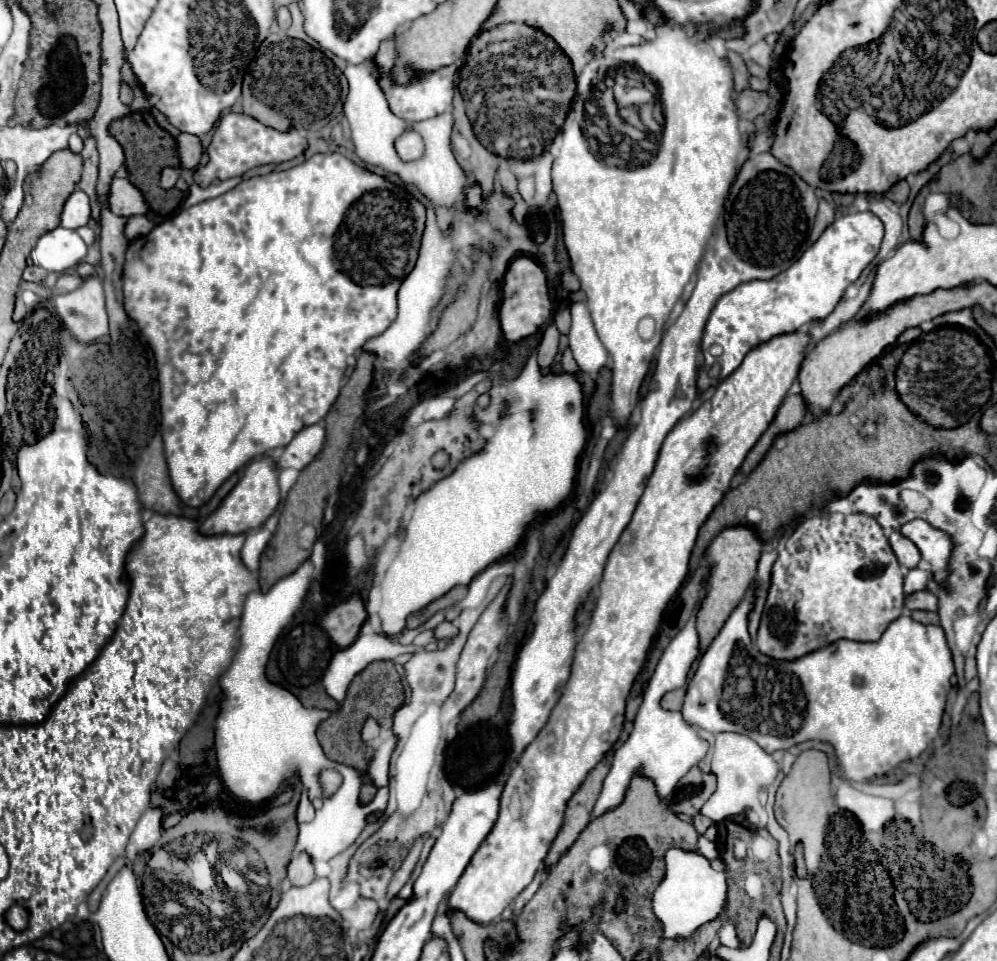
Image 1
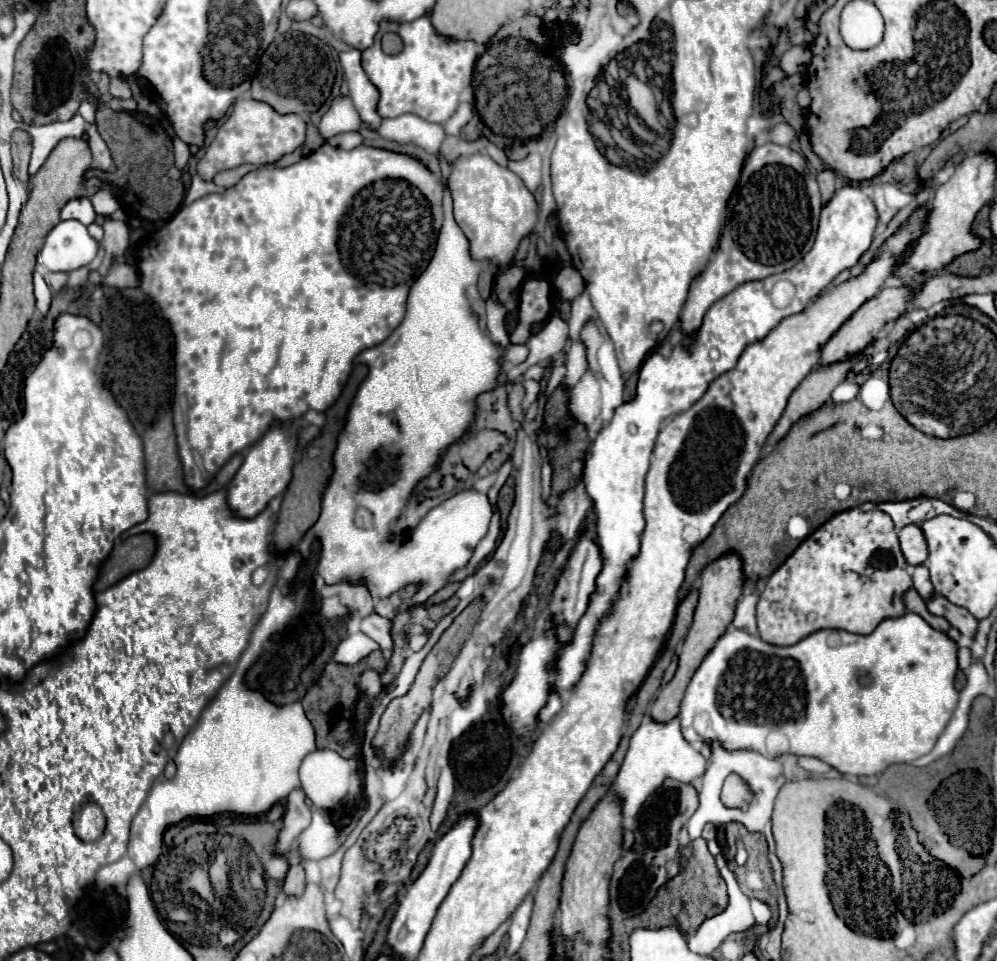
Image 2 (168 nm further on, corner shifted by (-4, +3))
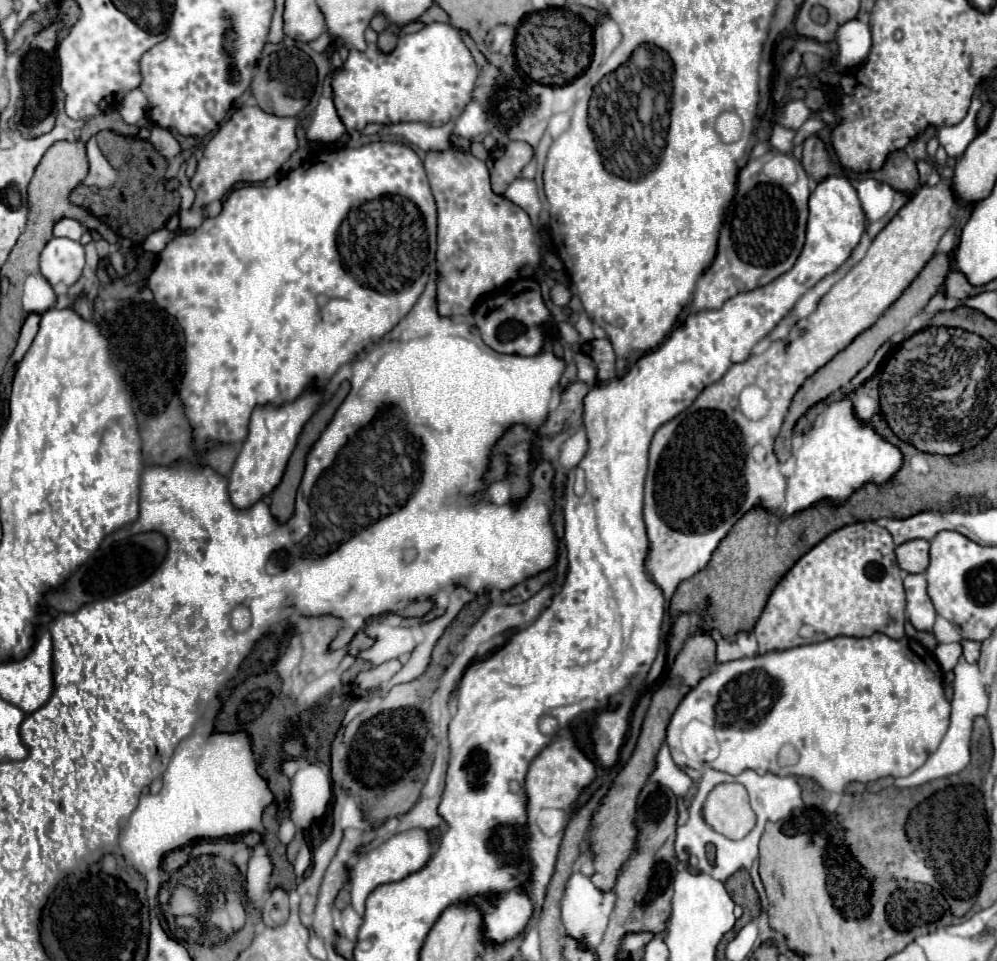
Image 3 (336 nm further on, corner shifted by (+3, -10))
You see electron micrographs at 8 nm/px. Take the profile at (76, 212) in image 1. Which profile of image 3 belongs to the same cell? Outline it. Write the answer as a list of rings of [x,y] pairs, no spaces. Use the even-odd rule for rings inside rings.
[[[61,219],[61,221],[57,221],[57,225],[53,229],[53,235],[79,241],[83,231],[85,231],[85,227],[79,221],[75,221],[75,219]]]

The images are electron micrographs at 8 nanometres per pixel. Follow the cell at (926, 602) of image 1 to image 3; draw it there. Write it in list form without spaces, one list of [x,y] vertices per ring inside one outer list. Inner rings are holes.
[[[961,641],[961,645],[963,645],[963,657],[969,663],[977,663],[979,651],[981,651],[981,643],[977,643],[977,641]]]

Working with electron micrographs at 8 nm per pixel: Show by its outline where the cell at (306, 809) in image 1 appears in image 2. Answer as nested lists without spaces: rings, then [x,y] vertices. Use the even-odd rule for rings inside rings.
[[[300,790],[290,792],[286,802],[286,814],[284,814],[284,828],[280,830],[276,854],[286,854],[294,842],[294,838],[312,822],[312,810],[306,804],[306,796]]]

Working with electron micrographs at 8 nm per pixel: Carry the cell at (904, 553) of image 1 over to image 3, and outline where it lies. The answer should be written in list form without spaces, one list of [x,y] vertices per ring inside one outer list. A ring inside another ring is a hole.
[[[913,539],[895,549],[897,563],[907,573],[923,573],[929,565],[929,541]]]

